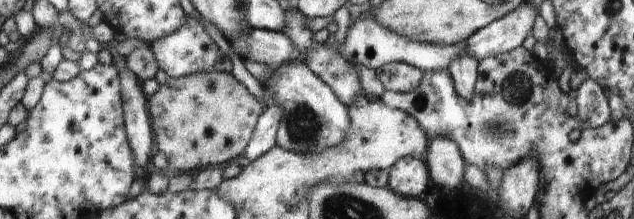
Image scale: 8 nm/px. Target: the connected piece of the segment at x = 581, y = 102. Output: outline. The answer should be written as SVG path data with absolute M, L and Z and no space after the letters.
M590 78L578 87L575 102L578 104L577 117L583 127L598 128L611 121L609 99L595 80Z

